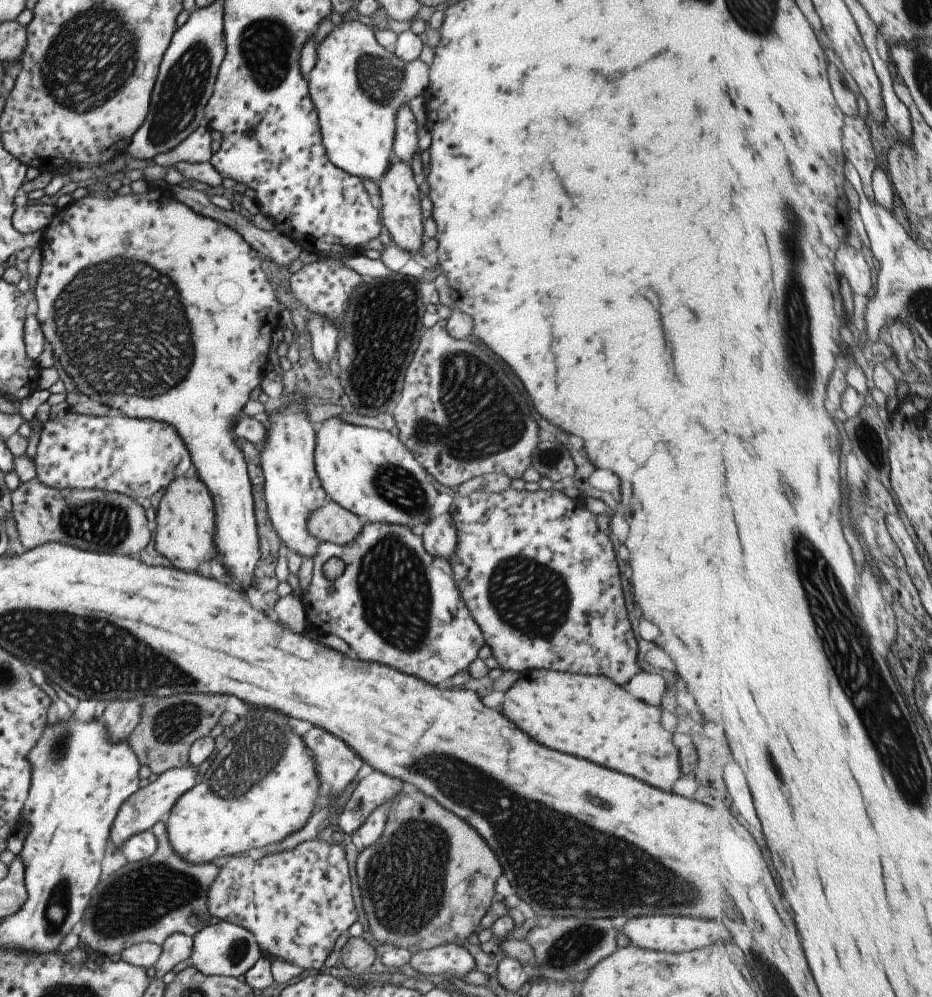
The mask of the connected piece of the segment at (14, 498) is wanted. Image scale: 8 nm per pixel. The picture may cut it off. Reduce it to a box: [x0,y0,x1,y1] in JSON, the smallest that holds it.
[11,476,152,557]

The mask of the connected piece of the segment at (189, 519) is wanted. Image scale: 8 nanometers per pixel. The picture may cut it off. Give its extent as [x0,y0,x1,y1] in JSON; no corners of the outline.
[155,476,218,573]

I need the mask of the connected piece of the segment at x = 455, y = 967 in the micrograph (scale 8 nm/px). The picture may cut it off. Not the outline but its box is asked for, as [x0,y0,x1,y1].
[409,944,475,979]

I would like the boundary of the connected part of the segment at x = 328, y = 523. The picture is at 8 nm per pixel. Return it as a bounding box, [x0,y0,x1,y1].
[306,500,364,546]

